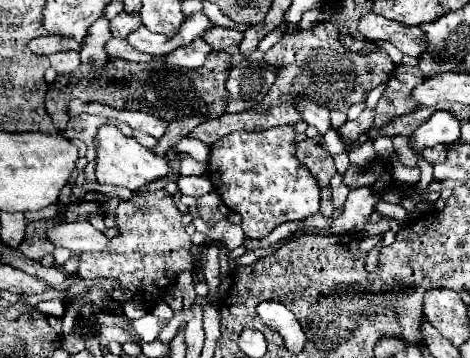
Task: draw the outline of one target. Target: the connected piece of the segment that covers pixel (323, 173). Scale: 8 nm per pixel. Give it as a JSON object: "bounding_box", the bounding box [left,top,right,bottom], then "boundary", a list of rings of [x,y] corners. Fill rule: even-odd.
{"bounding_box":[298,139,336,217],"boundary":[[[306,139],[304,143],[298,145],[298,159],[302,165],[306,165],[318,179],[318,185],[322,189],[322,203],[324,207],[320,209],[320,213],[324,217],[332,217],[334,213],[334,205],[332,205],[332,191],[330,191],[330,179],[336,173],[334,167],[334,159],[328,153],[326,157],[326,149],[322,147],[322,141],[318,139]]]}

